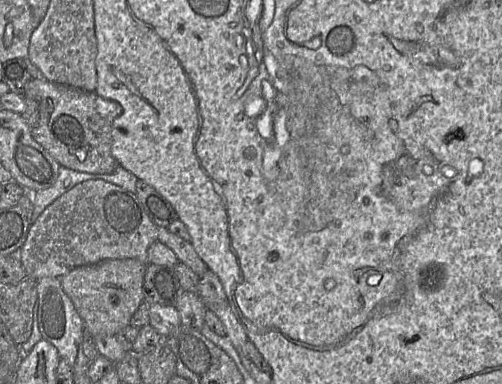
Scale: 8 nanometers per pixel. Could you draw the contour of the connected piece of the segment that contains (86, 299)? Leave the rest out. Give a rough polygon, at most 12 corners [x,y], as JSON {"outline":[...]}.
{"outline":[[134,258],[76,267],[60,282],[92,337],[116,336],[144,301]]}

